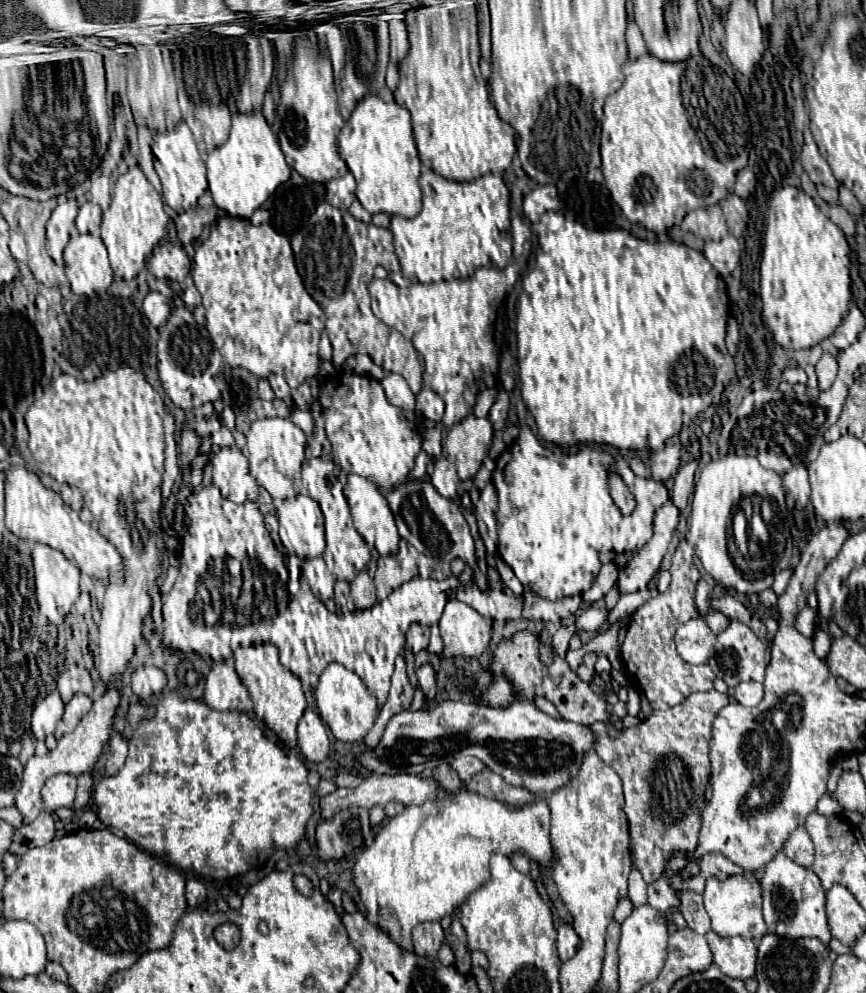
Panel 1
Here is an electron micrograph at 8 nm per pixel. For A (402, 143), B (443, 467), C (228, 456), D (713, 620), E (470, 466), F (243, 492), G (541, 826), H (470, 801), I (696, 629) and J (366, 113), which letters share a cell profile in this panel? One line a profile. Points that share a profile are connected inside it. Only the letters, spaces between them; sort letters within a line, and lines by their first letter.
A J
B
C F
D
E
G H
I

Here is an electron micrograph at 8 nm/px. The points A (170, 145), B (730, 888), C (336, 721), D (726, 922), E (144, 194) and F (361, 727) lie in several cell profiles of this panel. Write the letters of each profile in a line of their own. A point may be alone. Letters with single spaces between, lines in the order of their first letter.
A
B D
C F
E

